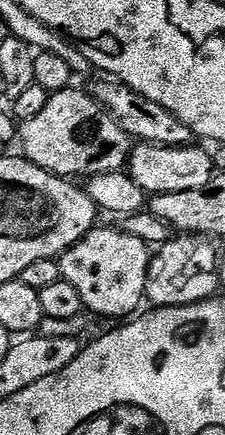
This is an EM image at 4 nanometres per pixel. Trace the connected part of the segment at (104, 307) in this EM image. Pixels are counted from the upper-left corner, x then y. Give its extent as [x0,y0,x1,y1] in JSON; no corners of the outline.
[58,226,152,318]

